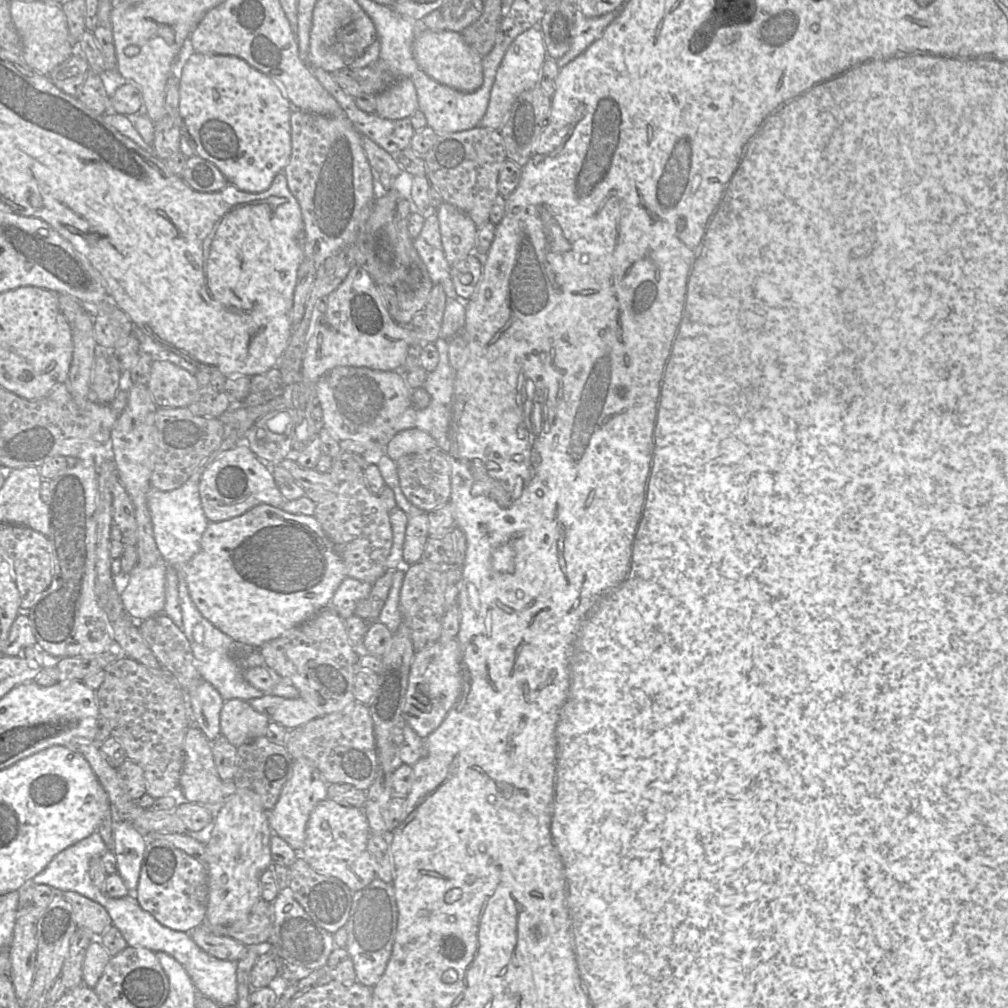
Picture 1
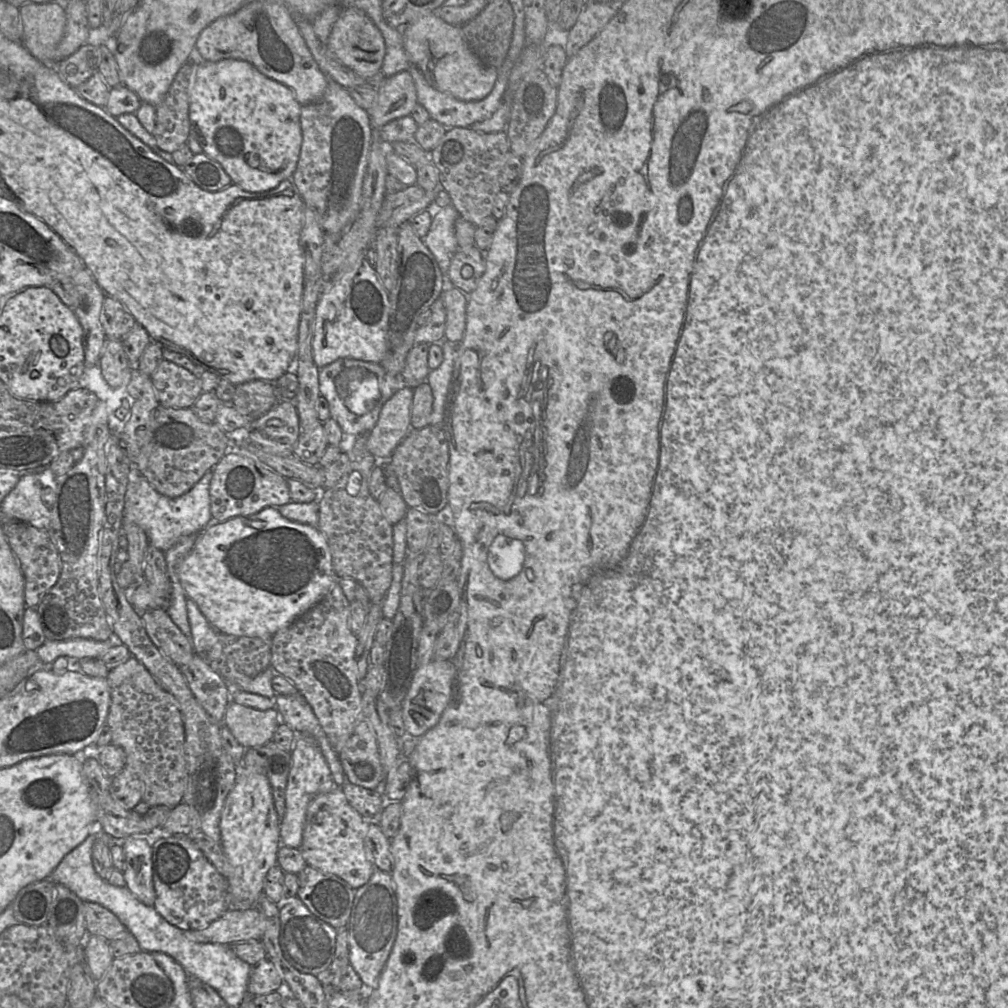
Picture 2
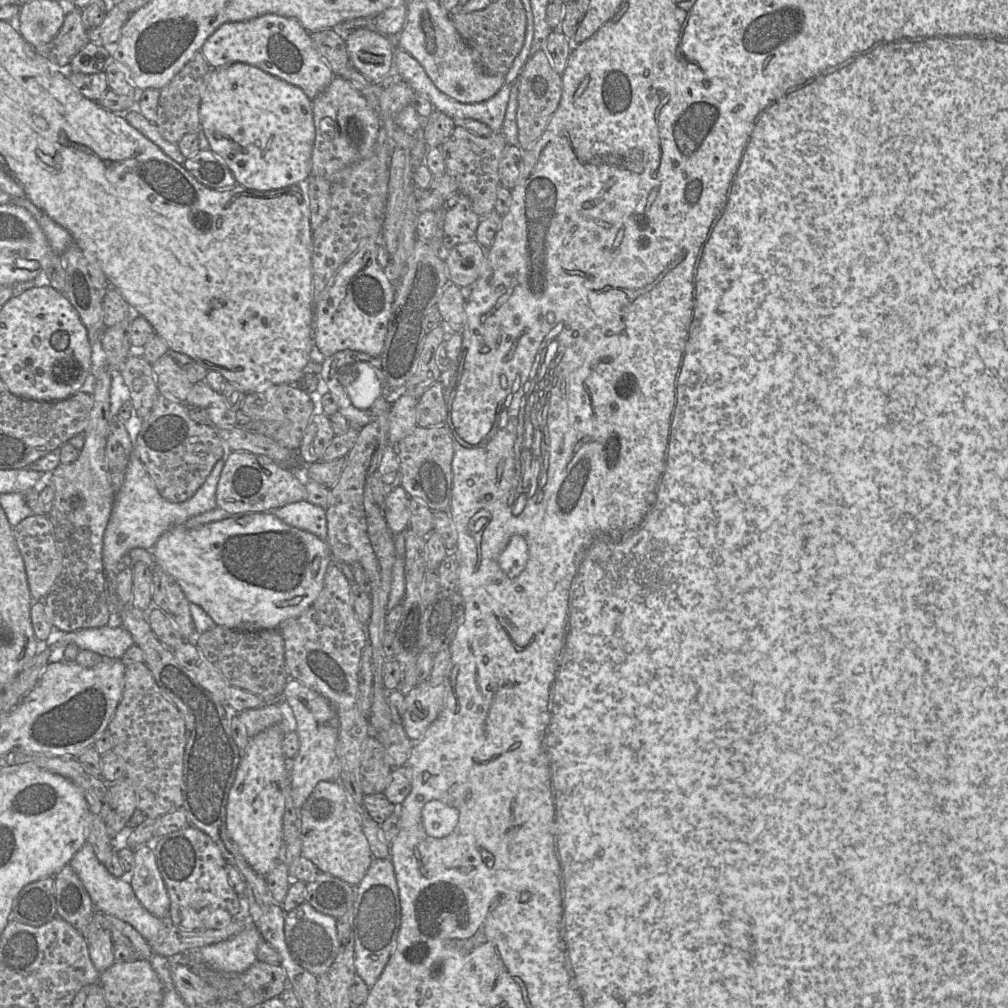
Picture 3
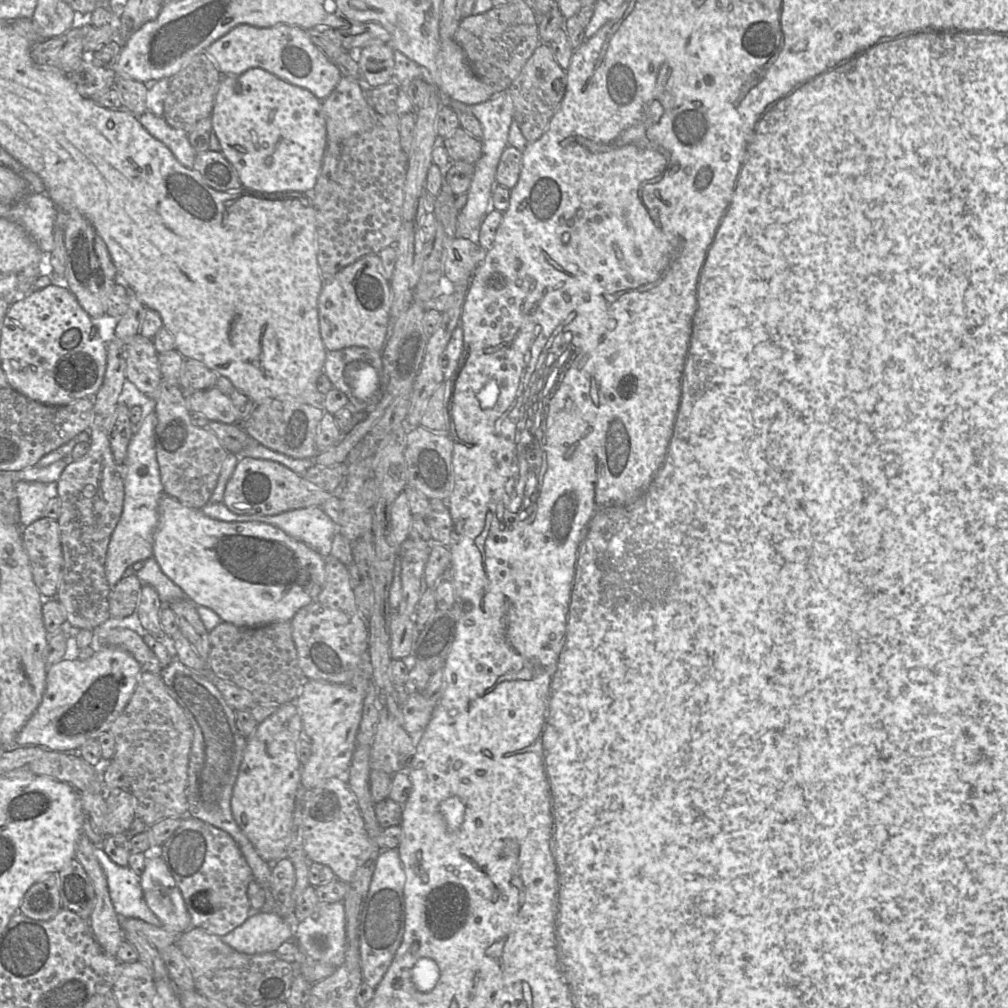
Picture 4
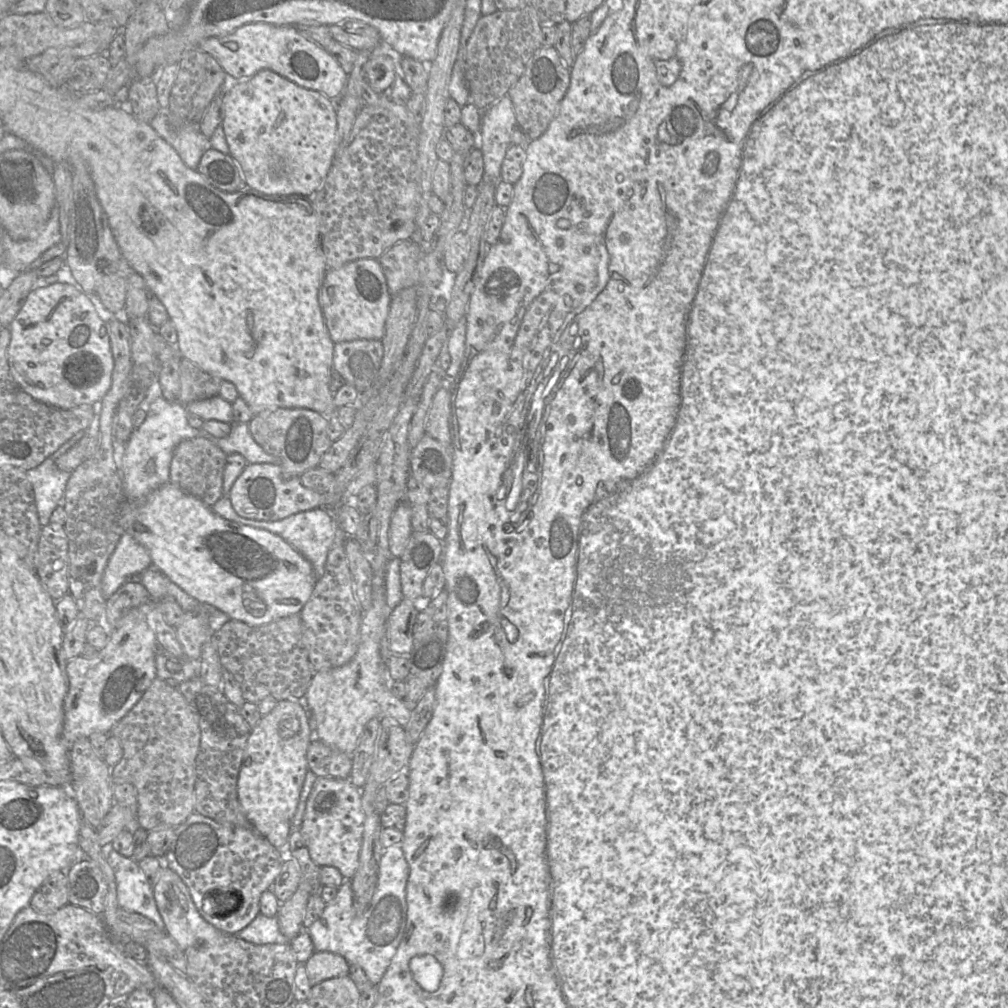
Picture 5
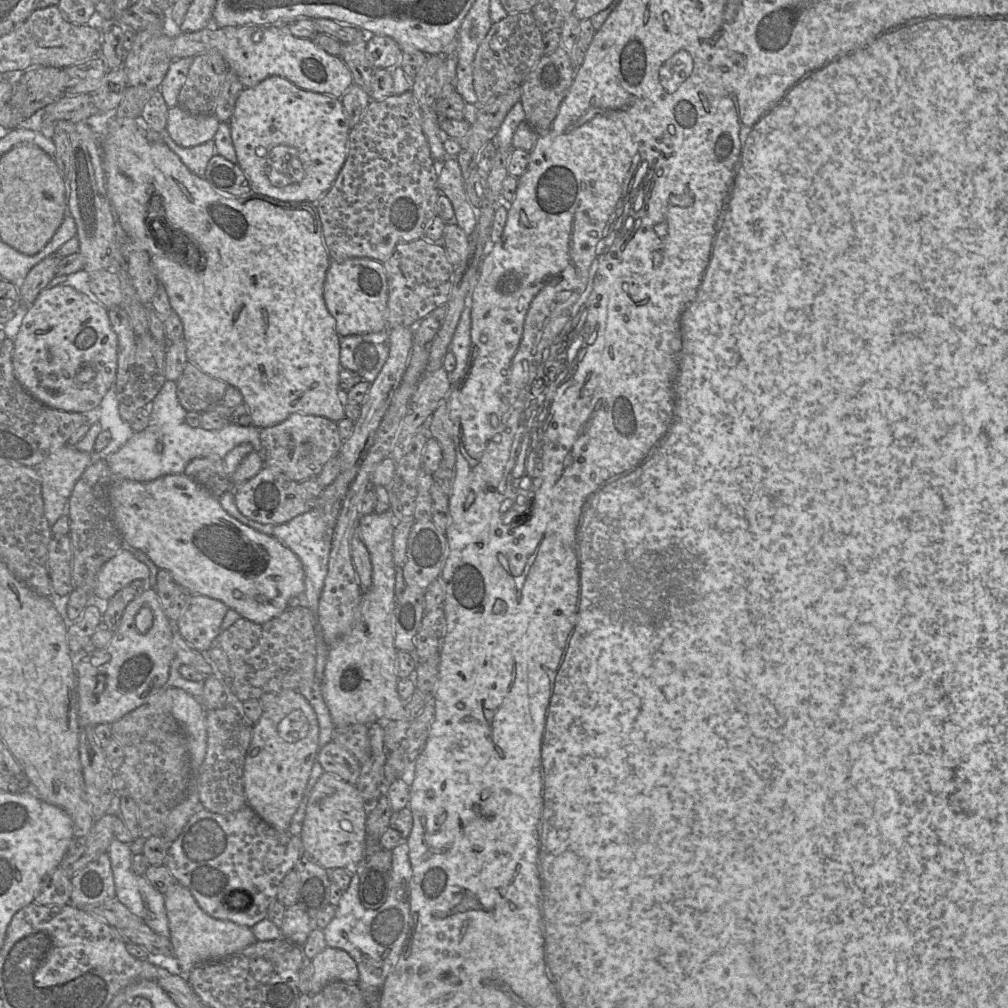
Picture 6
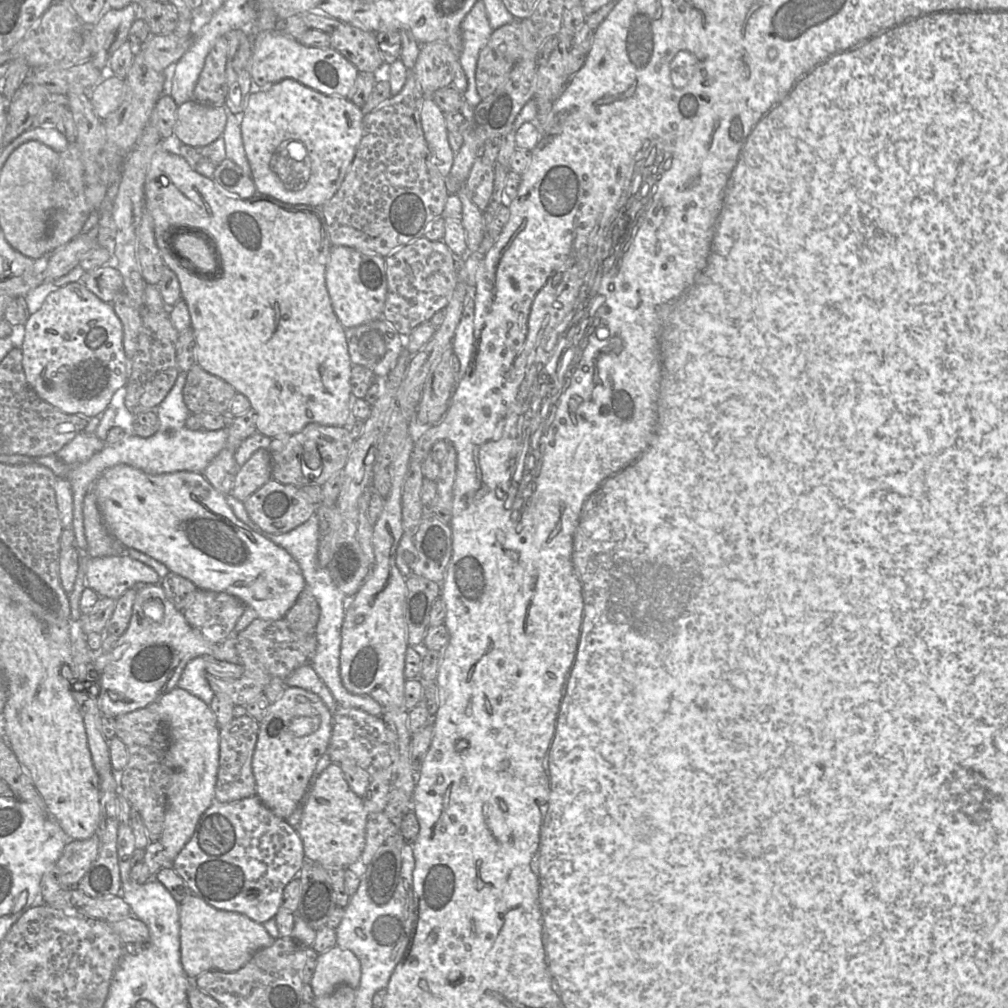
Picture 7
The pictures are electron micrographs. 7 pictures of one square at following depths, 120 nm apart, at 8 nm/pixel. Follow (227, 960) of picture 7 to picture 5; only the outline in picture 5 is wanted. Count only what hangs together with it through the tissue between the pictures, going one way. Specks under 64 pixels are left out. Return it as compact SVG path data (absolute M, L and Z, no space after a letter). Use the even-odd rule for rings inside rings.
M163 865L151 879L154 899L158 911L165 923L165 932L175 940L181 950L195 946L199 943L219 938L225 933L209 924L198 912L189 889L182 879L166 865Z

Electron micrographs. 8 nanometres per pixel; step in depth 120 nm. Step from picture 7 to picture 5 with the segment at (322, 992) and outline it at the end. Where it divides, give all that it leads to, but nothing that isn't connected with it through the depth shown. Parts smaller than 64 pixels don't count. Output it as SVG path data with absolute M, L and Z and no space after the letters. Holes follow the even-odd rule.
M315 951L305 966L312 987L330 978L349 975L350 971L350 966L343 956L327 951Z

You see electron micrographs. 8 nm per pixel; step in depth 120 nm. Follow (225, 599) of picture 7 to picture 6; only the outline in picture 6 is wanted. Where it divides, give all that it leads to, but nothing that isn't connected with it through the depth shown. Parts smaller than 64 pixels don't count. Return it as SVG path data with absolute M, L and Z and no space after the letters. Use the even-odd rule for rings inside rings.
M194 594L176 628L189 646L200 652L206 651L215 645L228 610L229 607L220 600Z

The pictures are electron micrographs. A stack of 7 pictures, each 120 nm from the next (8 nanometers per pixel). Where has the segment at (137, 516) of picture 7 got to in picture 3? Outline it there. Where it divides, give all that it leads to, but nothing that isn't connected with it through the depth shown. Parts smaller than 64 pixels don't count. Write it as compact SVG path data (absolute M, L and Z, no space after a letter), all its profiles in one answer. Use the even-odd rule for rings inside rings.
M272 512L240 513L228 519L212 522L196 529L187 529L179 525L163 534L151 550L156 564L170 574L179 584L190 603L199 605L218 626L234 630L258 631L277 629L285 621L303 614L319 597L324 588L325 575L333 562L330 548L326 541L316 535L287 525Z

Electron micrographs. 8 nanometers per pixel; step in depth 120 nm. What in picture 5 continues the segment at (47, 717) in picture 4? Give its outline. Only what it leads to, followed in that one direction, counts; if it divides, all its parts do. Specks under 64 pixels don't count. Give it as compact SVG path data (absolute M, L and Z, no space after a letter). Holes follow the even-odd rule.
M151 600L130 609L116 625L107 645L94 657L80 655L67 662L68 691L63 703L62 736L68 744L79 738L89 738L96 732L109 734L157 677L155 656L158 643L147 624L150 609Z

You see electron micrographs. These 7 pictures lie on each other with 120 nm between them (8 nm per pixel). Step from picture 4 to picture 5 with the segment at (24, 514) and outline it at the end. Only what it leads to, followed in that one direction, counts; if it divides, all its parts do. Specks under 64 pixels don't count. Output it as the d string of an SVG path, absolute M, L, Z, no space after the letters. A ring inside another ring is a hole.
M46 458L39 466L26 471L30 481L42 526L50 524L50 516L61 504L71 472L60 470L55 460Z

